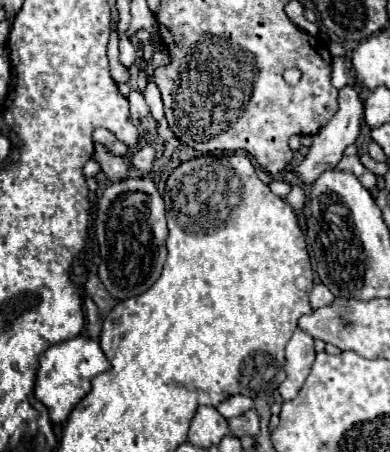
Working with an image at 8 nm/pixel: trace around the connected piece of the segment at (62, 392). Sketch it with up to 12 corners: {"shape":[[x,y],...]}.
{"shape":[[84,335],[40,355],[34,395],[60,425],[108,369]]}

